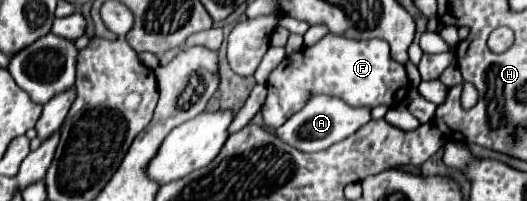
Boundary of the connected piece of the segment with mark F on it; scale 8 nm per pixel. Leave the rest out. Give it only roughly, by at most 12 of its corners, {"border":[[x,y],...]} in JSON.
{"border":[[328,32],[270,72],[280,128],[310,94],[394,107],[406,68],[384,40]]}

